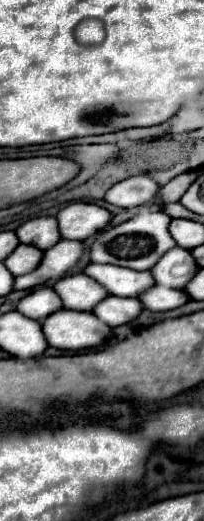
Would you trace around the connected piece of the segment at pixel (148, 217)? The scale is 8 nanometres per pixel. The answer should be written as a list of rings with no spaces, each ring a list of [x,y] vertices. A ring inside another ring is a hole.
[[[157,211],[157,213],[137,213],[133,219],[117,227],[107,227],[99,233],[95,243],[91,245],[91,261],[129,267],[135,271],[151,269],[163,257],[163,253],[167,253],[177,245],[167,229],[169,223],[171,223],[171,217],[165,215],[163,211]]]

